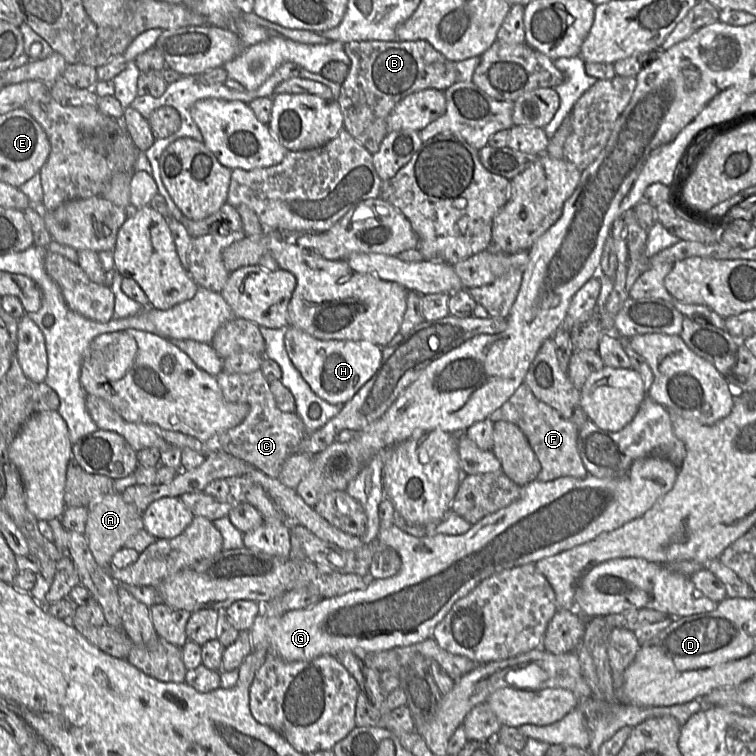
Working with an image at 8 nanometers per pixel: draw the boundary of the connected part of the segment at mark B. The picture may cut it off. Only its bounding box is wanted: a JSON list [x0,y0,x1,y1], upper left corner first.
[336,40,458,154]

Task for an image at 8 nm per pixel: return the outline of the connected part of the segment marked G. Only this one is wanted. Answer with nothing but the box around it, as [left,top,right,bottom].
[249,456,678,662]

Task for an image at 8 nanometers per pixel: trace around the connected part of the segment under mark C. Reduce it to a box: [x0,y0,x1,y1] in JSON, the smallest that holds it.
[214,369,306,478]

